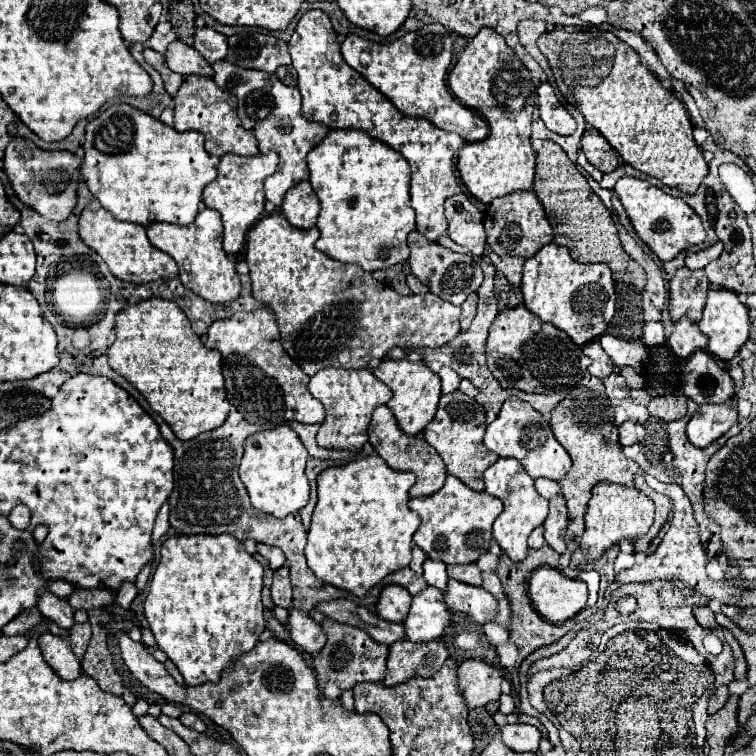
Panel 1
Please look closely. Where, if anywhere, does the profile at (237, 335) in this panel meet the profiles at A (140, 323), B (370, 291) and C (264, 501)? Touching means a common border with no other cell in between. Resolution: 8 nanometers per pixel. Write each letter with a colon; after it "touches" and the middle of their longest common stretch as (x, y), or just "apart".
A: touches (221, 371)
B: touches (283, 345)
C: touches (277, 426)

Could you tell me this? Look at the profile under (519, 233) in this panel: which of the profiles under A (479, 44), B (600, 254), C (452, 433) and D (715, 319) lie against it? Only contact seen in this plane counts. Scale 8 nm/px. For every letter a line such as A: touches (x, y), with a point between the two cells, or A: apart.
A: touches (508, 194)
B: touches (545, 213)
C: apart
D: apart

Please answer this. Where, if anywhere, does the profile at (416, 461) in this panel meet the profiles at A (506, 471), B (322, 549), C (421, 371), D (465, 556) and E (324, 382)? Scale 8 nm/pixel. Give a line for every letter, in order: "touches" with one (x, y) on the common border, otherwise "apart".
A: apart
B: touches (399, 470)
C: touches (398, 423)
D: touches (433, 493)
E: touches (371, 419)

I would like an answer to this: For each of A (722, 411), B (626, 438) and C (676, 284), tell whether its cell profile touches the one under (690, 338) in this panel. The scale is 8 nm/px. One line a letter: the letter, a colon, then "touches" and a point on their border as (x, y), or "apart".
A: apart
B: apart
C: touches (687, 318)

